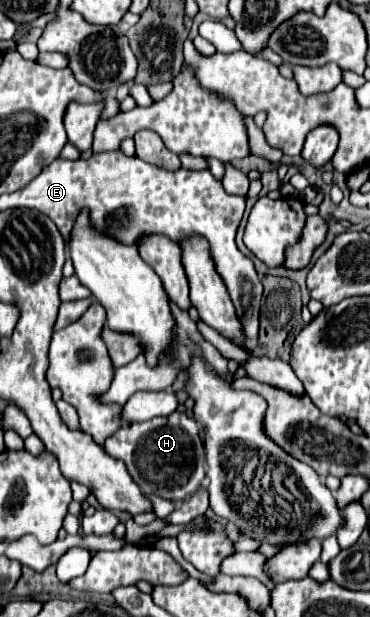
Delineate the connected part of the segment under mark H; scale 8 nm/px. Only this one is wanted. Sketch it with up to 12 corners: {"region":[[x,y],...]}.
{"region":[[185,413],[121,427],[105,451],[147,495],[201,489],[205,449]]}

